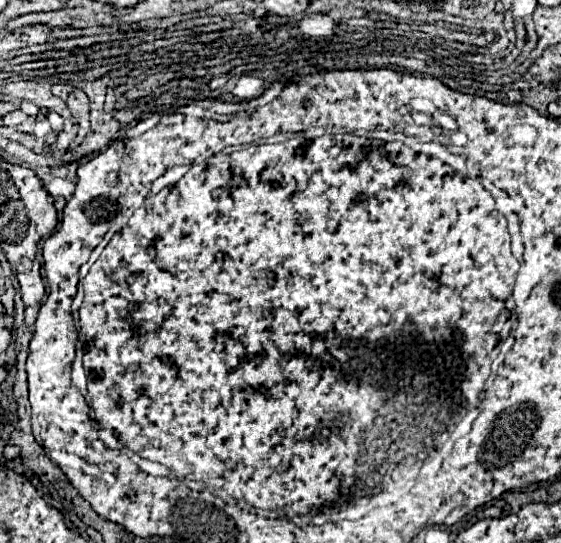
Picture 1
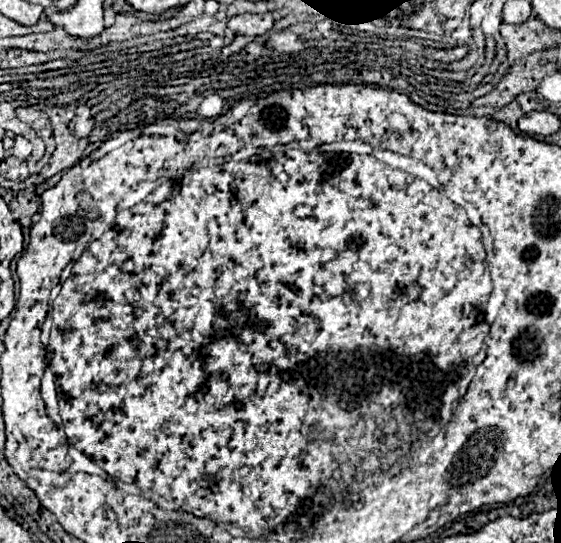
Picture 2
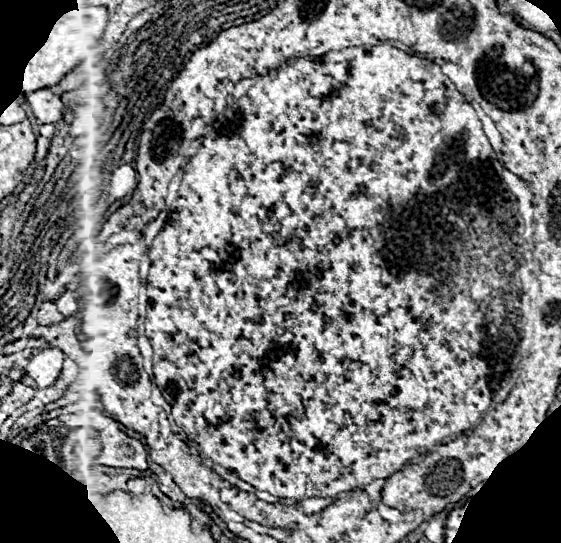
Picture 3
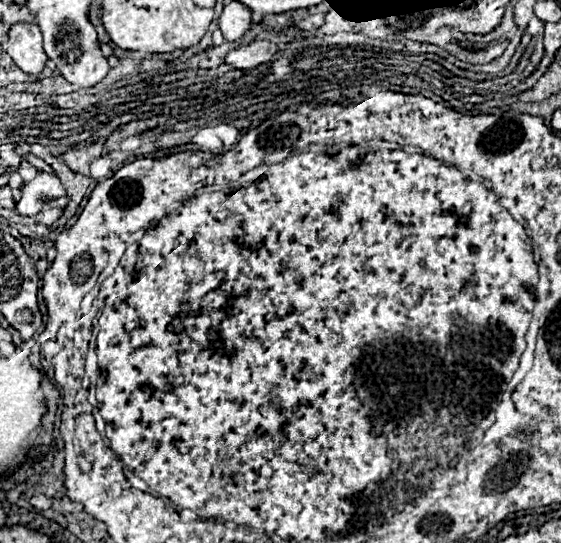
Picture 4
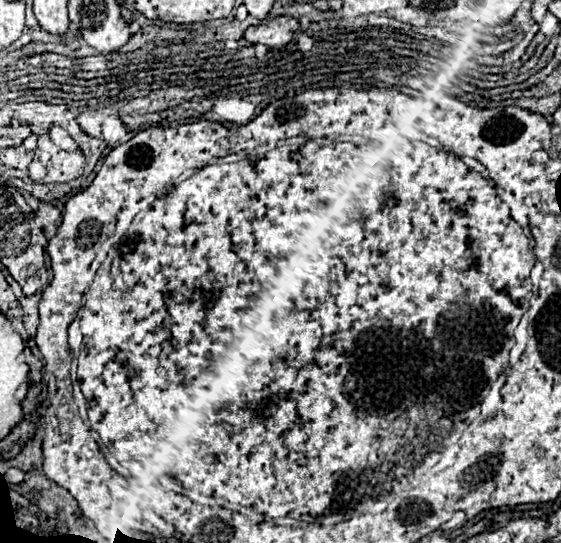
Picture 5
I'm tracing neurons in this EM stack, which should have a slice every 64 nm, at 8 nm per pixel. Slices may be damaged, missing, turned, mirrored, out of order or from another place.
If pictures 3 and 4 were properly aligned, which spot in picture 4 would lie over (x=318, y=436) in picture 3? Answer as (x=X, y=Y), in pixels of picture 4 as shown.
(x=183, y=433)

